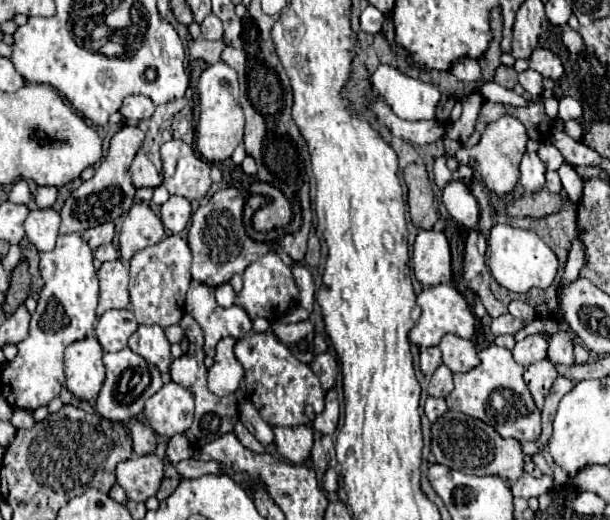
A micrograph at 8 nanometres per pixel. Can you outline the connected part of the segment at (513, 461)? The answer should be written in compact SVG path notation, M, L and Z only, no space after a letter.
M447 411L433 423L431 449L437 463L457 469L467 475L499 475L513 485L523 475L523 451L515 439L503 439L495 429L475 417L467 417L459 411Z

